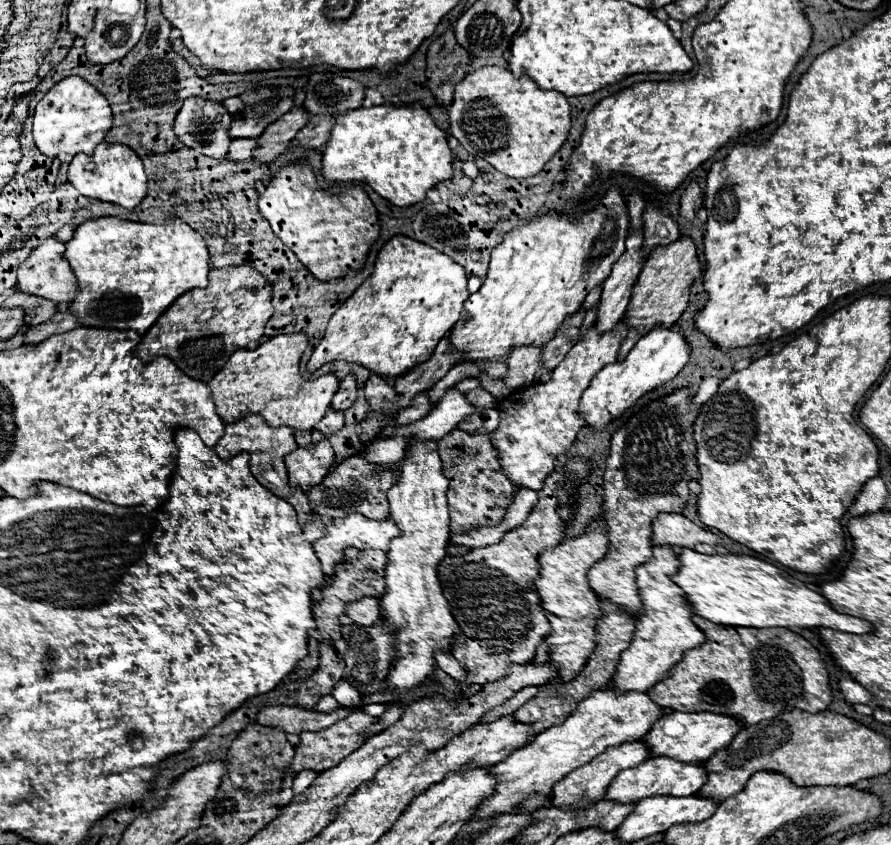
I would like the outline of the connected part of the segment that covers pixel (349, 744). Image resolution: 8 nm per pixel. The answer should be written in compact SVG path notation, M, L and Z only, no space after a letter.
M362 710L352 712L348 718L336 722L334 726L320 730L320 732L302 732L300 746L296 748L296 756L292 766L286 770L316 770L324 772L336 766L342 758L346 758L348 750L356 750L356 726L370 726L376 718L368 716Z

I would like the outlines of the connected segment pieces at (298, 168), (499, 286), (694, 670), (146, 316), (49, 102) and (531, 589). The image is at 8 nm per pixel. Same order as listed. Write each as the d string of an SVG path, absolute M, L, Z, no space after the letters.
M290 164L278 170L260 194L258 206L274 234L322 282L344 278L350 270L364 268L370 246L380 236L378 212L366 192L360 186L352 186L340 196L330 196L320 190L308 164Z
M610 190L596 206L596 212L586 212L578 218L566 218L558 214L544 214L528 224L514 228L500 246L492 250L492 260L488 276L482 288L472 294L464 308L472 316L466 322L458 322L450 332L450 344L460 352L460 362L506 362L510 352L520 346L544 346L552 336L556 336L560 324L584 304L588 292L606 282L612 264L624 254L624 242L630 234L630 218L626 212L624 198L620 190Z
M692 616L692 620L704 632L706 642L696 646L694 650L688 650L684 658L674 666L672 674L666 680L658 682L648 692L652 702L656 702L660 708L670 708L678 712L680 710L682 712L714 712L714 714L736 716L742 728L746 728L746 726L758 724L760 720L772 720L780 712L788 712L792 708L816 714L816 712L824 712L830 706L832 694L828 686L826 666L818 650L800 634L794 634L792 630L786 630L786 628L718 626L700 616Z
M98 218L98 220L88 220L84 224L80 224L74 230L74 238L66 244L66 260L70 262L70 266L74 268L76 280L78 280L78 294L74 296L74 300L70 302L70 312L78 318L80 326L94 326L94 328L108 328L108 330L136 330L138 334L146 334L148 328L158 320L160 314L164 314L176 298L180 298L184 292L192 290L192 288L206 288L208 286L208 272L210 272L210 254L206 248L206 242L202 240L202 236L198 236L198 232L194 232L188 224L174 220L172 224L138 224L138 222L128 222L128 220L120 220L120 218Z
M68 76L60 80L36 106L34 112L34 142L42 154L56 158L58 154L92 154L112 130L112 110L108 100L84 78Z
M546 484L538 492L538 504L526 522L510 530L500 544L476 548L468 554L446 556L438 566L438 578L450 612L456 618L464 640L454 658L466 670L466 684L488 684L506 676L510 664L534 660L538 644L550 634L534 580L540 570L538 558L548 548L564 540L564 524L558 516L558 498L552 494L556 484Z

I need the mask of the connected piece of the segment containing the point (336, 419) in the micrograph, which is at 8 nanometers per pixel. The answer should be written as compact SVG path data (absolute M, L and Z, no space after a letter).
M330 408L330 410L326 412L326 416L320 420L320 424L316 426L316 432L322 434L324 438L328 438L328 436L336 434L338 430L342 430L342 426L344 426L344 414Z

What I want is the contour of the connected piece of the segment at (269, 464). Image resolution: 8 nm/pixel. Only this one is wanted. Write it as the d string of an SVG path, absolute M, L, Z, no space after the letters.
M252 414L252 416L246 416L234 424L228 424L226 426L226 432L222 436L222 440L216 444L216 454L220 458L232 458L236 456L238 452L248 452L250 454L250 472L254 474L254 478L264 486L268 488L272 494L276 494L278 498L284 498L286 502L290 502L294 506L294 510L298 512L298 522L304 526L308 516L312 514L310 506L308 506L308 498L302 490L298 488L292 488L288 484L288 476L286 476L286 466L284 466L284 456L292 450L296 450L296 442L294 442L294 434L290 428L286 426L280 426L280 428L270 428L260 416Z

